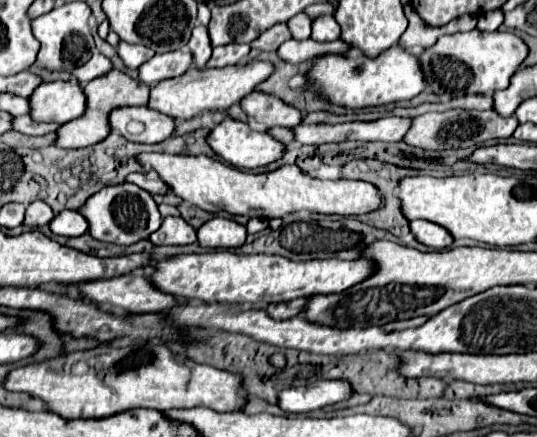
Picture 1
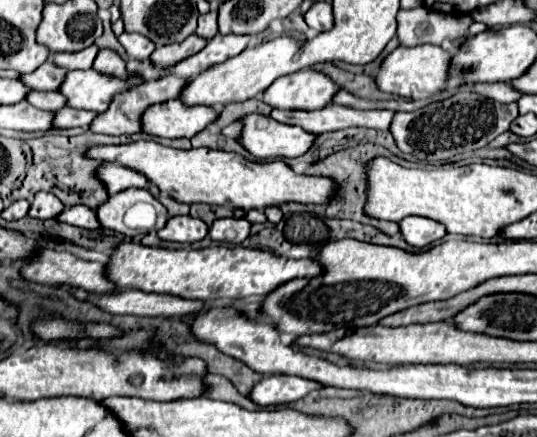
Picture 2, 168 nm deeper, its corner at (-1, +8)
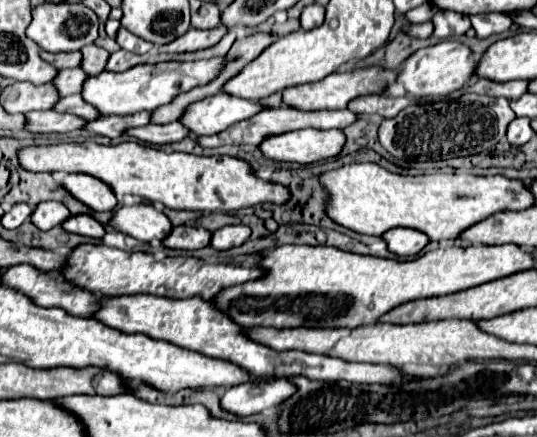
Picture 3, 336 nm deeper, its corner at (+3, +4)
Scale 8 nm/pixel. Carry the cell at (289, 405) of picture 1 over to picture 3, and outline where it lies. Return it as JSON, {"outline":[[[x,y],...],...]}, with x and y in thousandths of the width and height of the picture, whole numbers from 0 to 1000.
{"outline":[[[514,867],[507,876],[499,872],[454,876],[454,881],[413,895],[410,931],[425,945],[458,954],[503,931],[518,931],[518,922],[536,913],[547,895],[551,886],[533,867]]]}

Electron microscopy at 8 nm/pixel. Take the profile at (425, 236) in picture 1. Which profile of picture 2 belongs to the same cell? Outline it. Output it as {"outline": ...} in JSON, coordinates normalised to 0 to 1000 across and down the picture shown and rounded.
{"outline":[[[756,497],[741,515],[749,529],[749,542],[771,565],[804,561],[808,551],[819,551],[831,538],[831,519],[823,510],[812,510],[790,497]]]}

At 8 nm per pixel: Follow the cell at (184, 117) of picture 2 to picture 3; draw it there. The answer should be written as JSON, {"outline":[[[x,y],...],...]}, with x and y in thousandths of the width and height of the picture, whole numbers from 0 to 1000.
{"outline":[[[406,213],[350,240],[335,277],[361,304],[361,309],[402,309],[428,286],[466,272],[484,254],[499,249],[495,240],[466,227],[447,227],[425,213]]]}

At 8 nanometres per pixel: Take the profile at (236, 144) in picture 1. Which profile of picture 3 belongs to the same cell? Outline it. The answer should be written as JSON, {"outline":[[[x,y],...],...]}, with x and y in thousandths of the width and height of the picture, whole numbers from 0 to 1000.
{"outline":[[[555,295],[529,309],[510,309],[488,323],[484,341],[495,359],[514,368],[588,373],[626,359],[644,327],[641,300],[626,295]]]}

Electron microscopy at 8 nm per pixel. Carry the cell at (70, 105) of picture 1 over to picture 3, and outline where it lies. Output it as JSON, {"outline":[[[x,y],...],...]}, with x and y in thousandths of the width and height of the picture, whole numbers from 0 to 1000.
{"outline":[[[395,130],[350,144],[313,140],[291,149],[253,149],[231,167],[190,162],[156,190],[153,227],[171,236],[190,263],[246,263],[257,254],[287,254],[302,240],[313,240],[320,227],[328,227],[328,217],[391,190],[391,181],[402,181],[410,172],[417,149],[421,130]]]}

